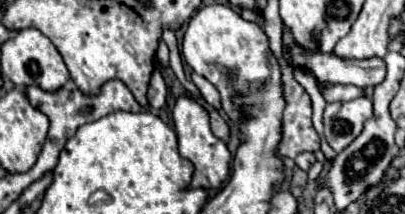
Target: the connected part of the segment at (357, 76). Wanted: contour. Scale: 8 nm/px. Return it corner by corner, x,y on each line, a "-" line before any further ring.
284,29
282,41
284,45
292,47
294,63
314,73
318,81
356,85
356,87
376,87
386,77
386,63
380,57
356,61
356,59
340,59
336,55
322,55
322,53
308,55
300,47
296,47
288,29

